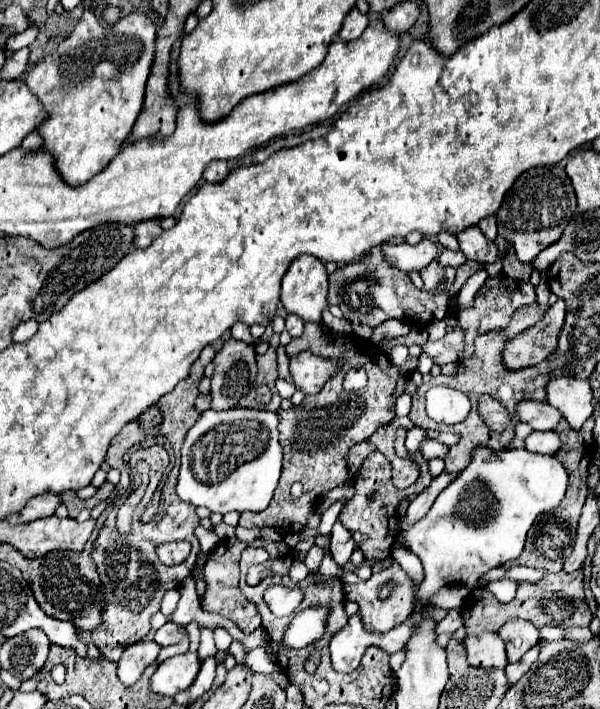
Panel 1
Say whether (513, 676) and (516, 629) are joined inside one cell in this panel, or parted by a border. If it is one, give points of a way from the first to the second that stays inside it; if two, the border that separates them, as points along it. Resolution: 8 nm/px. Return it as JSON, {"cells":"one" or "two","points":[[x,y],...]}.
{"cells":"two","points":[[509,663],[518,663],[526,654],[526,651],[540,643]]}

